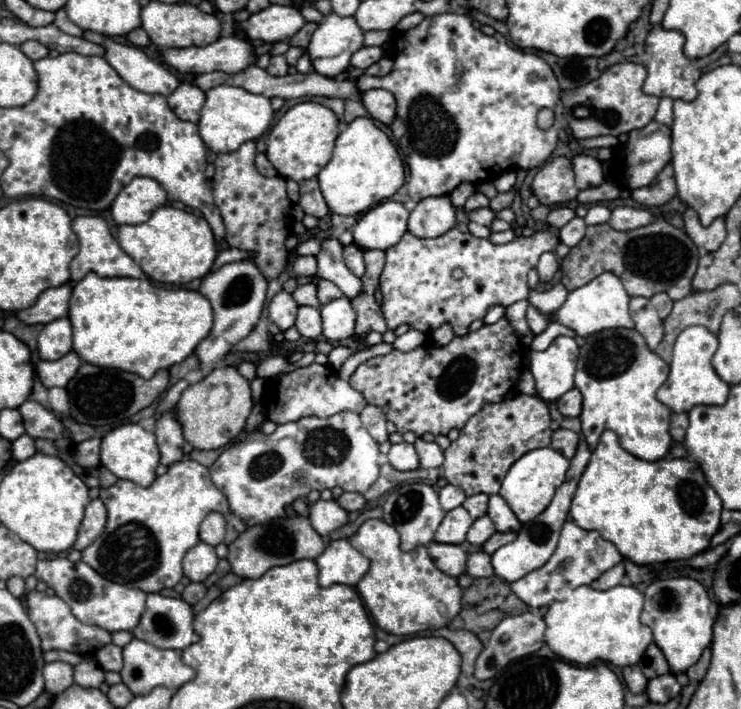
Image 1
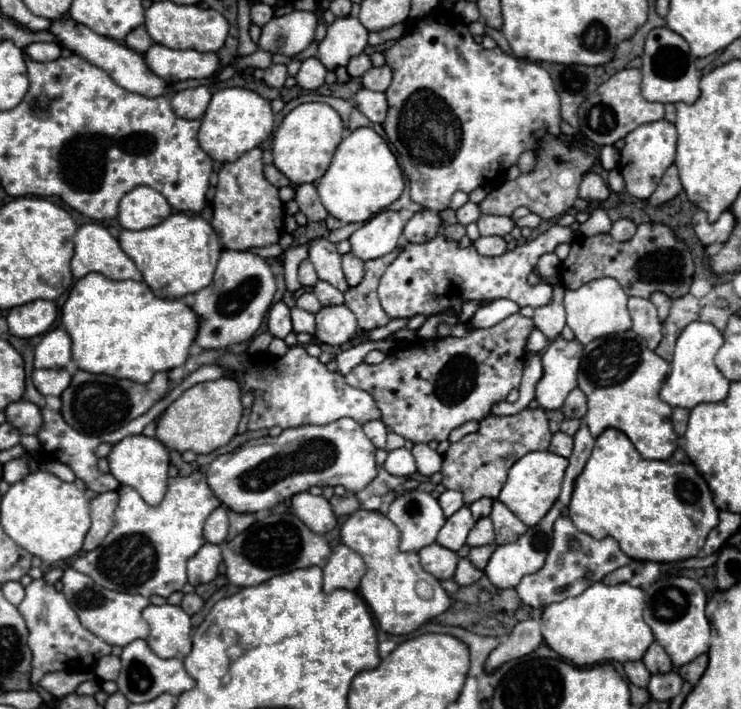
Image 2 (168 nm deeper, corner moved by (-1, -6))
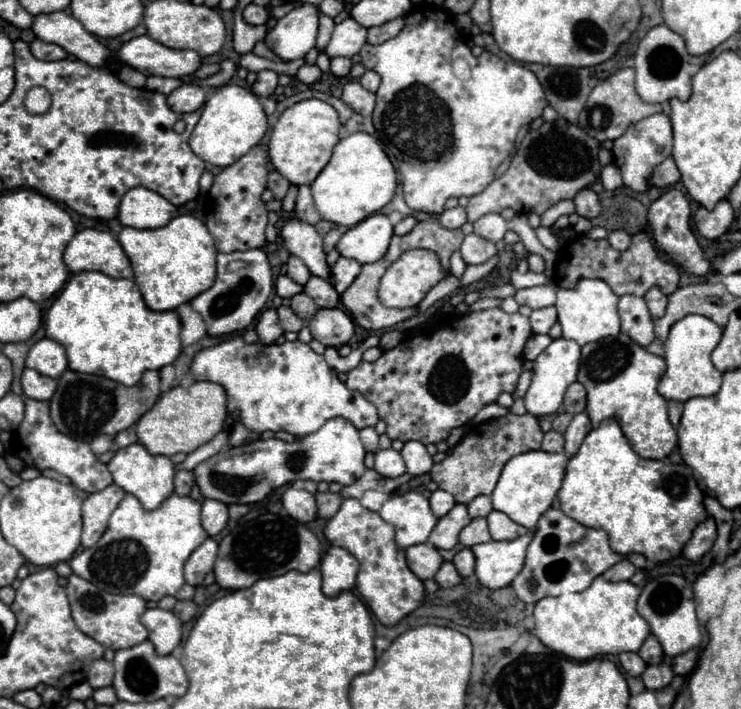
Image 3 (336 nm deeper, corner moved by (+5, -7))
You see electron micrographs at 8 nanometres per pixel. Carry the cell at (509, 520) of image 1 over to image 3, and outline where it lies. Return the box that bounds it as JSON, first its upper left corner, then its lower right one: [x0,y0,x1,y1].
[486,511,528,541]

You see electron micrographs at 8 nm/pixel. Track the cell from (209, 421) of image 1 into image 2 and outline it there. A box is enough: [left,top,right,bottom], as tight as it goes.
[156,378,242,454]

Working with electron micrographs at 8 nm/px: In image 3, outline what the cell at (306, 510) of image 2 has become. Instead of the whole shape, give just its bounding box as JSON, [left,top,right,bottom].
[282,487,318,523]

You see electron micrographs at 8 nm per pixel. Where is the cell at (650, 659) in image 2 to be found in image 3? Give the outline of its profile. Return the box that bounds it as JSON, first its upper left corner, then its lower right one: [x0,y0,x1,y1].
[638,635,664,665]

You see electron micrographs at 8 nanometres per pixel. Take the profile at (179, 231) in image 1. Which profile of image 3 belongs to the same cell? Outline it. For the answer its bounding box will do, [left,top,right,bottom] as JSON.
[118,215,216,311]

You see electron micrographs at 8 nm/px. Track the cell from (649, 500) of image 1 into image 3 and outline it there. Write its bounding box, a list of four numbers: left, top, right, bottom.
[558,419,708,563]

